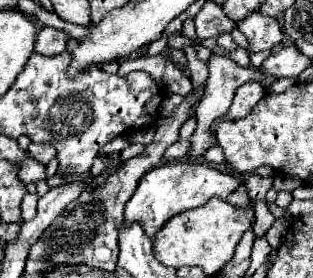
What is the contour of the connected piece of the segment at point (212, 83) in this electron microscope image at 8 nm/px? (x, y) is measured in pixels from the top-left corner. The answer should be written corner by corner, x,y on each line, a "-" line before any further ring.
213,53
213,55
209,57
209,61
207,61
207,69
209,69
209,79
207,79
207,87
205,87
205,97
203,97
203,101
199,103
197,111
195,111
195,113
197,113
197,129
195,129
193,137
191,137
193,147
191,147
189,155
187,155
189,159
199,159
199,157
203,157
205,151
215,143
215,139
209,137
209,127
211,127
211,123
213,123
217,117
221,117
221,115
227,113
227,109
229,109
229,105
231,105
231,99
233,99
233,93
237,91
239,85
243,85
243,83
247,83
247,81
259,81
259,83
263,83
265,87
269,87
269,85
273,83
273,79
263,79
263,75
259,75
257,69
243,69
243,67
239,67
239,65
237,65
235,61
231,61
225,53

